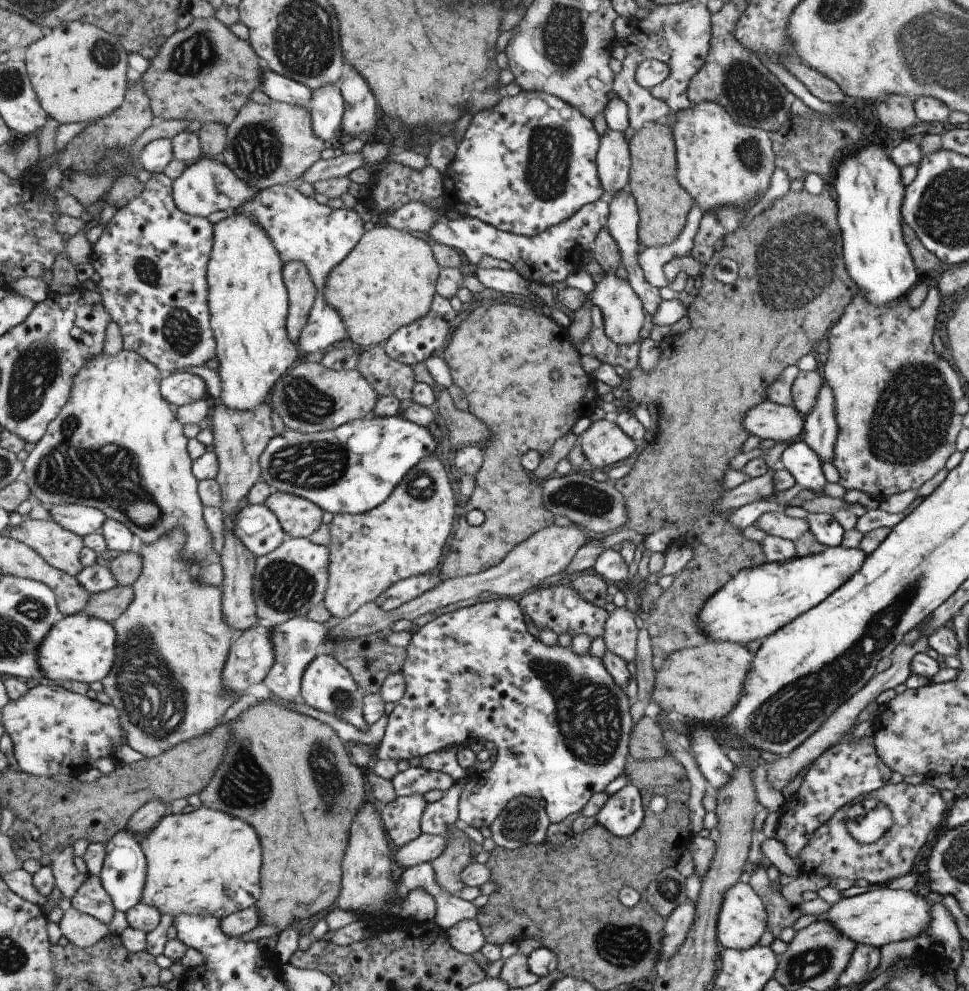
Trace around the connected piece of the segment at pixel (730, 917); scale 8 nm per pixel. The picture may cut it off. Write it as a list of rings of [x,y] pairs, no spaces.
[[[737,882],[721,898],[721,906],[717,912],[717,934],[715,934],[721,949],[747,950],[757,945],[766,929],[766,914],[759,896],[749,888],[748,884]]]

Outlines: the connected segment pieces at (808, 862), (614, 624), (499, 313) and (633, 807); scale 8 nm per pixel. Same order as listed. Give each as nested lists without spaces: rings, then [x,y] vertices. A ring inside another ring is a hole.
[[[904,783],[889,784],[883,786],[883,788],[879,788],[879,790],[875,790],[873,793],[869,793],[868,797],[879,800],[887,808],[887,812],[891,816],[891,826],[887,828],[883,836],[877,842],[859,844],[857,840],[853,840],[849,836],[849,832],[845,828],[844,811],[835,813],[832,818],[829,818],[829,821],[825,822],[825,824],[811,834],[811,840],[797,854],[797,861],[795,862],[799,865],[801,873],[805,875],[819,874],[819,876],[827,877],[829,880],[833,878],[845,878],[851,880],[853,883],[856,880],[865,880],[867,885],[872,885],[872,887],[888,885],[895,878],[901,878],[901,876],[910,872],[913,860],[919,854],[919,849],[925,844],[927,838],[934,835],[943,826],[947,810],[949,810],[946,802],[941,800],[939,790],[936,790],[927,783],[917,783],[914,786]]]
[[[625,606],[616,607],[605,620],[602,636],[605,650],[619,656],[625,664],[633,662],[636,658],[637,634],[633,612]]]
[[[495,304],[492,306],[479,305],[476,309],[471,311],[468,317],[465,318],[459,326],[457,326],[453,336],[451,336],[451,342],[447,344],[447,348],[441,355],[447,362],[449,368],[451,368],[454,385],[459,386],[459,388],[464,391],[469,404],[471,404],[470,412],[487,424],[487,427],[490,429],[491,437],[491,442],[484,448],[486,457],[484,467],[481,468],[478,474],[475,493],[470,497],[468,503],[465,506],[461,506],[459,509],[460,522],[457,522],[457,533],[453,536],[453,542],[449,544],[449,550],[444,554],[442,566],[438,569],[439,574],[448,577],[476,574],[481,571],[493,569],[497,564],[504,562],[504,559],[508,557],[521,542],[532,537],[533,534],[547,529],[549,526],[557,526],[557,518],[554,518],[552,512],[547,510],[544,506],[544,500],[541,499],[542,481],[534,479],[534,474],[529,473],[521,466],[521,458],[529,450],[535,450],[535,452],[538,452],[542,457],[546,456],[557,438],[571,432],[571,428],[577,418],[581,418],[581,416],[587,417],[589,413],[596,408],[595,398],[597,398],[598,395],[595,392],[593,380],[585,374],[580,366],[580,355],[576,349],[572,347],[571,339],[568,337],[568,330],[557,326],[549,317],[539,316],[539,314],[535,314],[533,310],[527,310],[527,308],[520,308],[519,306],[511,304]],[[553,370],[557,370],[560,374],[561,378],[559,378],[558,382],[553,382],[551,376],[549,376],[549,372],[553,372]],[[471,510],[479,510],[484,514],[485,520],[480,526],[471,526],[471,524],[467,522],[467,514],[469,514]]]
[[[627,783],[620,790],[608,796],[595,814],[595,823],[611,832],[614,838],[630,837],[635,823],[641,820],[642,805],[639,789]]]

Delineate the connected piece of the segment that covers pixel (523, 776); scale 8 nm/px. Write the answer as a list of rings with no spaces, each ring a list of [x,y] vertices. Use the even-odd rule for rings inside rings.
[[[491,596],[487,600],[479,600],[475,604],[459,608],[454,612],[449,612],[433,621],[425,624],[417,630],[410,640],[407,662],[403,666],[403,676],[407,683],[405,696],[396,705],[389,715],[389,724],[386,729],[385,738],[376,750],[373,750],[374,759],[378,760],[411,760],[411,758],[424,758],[427,754],[444,750],[449,746],[468,745],[477,740],[493,742],[496,746],[496,760],[494,765],[487,771],[480,774],[473,774],[467,781],[467,786],[463,790],[461,802],[459,804],[460,820],[467,823],[469,827],[478,829],[489,827],[505,810],[505,806],[513,798],[521,798],[521,794],[529,798],[542,799],[545,804],[545,813],[549,822],[561,822],[570,814],[580,811],[595,793],[604,792],[605,787],[622,774],[625,768],[628,755],[628,744],[630,738],[631,716],[629,716],[628,699],[623,690],[613,682],[604,670],[602,660],[595,658],[593,654],[573,654],[570,646],[545,646],[537,638],[533,638],[523,624],[517,599],[507,597]]]

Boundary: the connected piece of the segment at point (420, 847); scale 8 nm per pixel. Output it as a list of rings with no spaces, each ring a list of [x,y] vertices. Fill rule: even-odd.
[[[427,835],[424,837],[413,840],[411,844],[403,848],[394,849],[395,862],[397,863],[398,870],[403,868],[409,869],[410,867],[424,864],[425,862],[435,861],[449,846],[447,842],[447,835]]]

